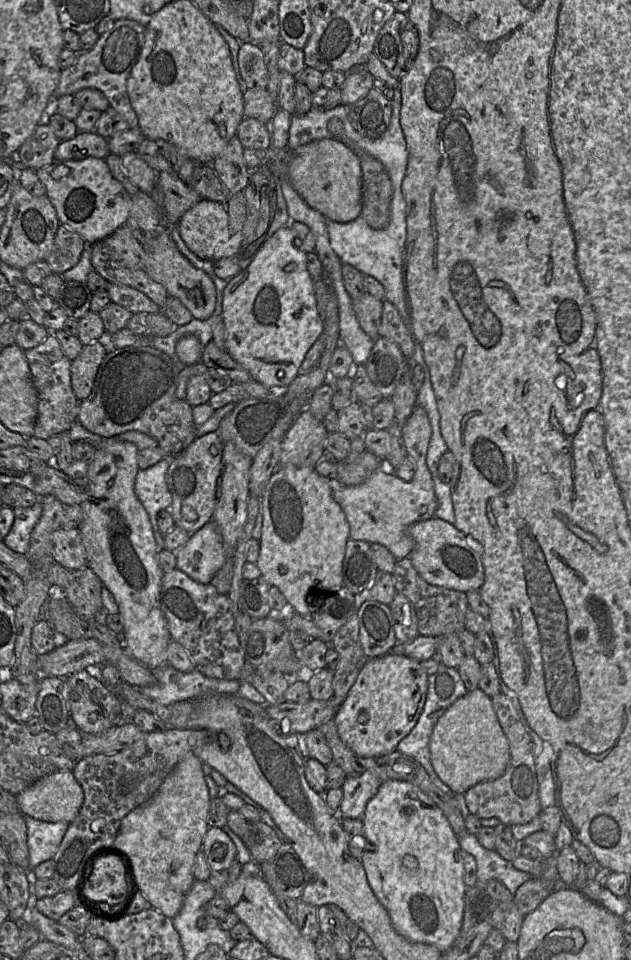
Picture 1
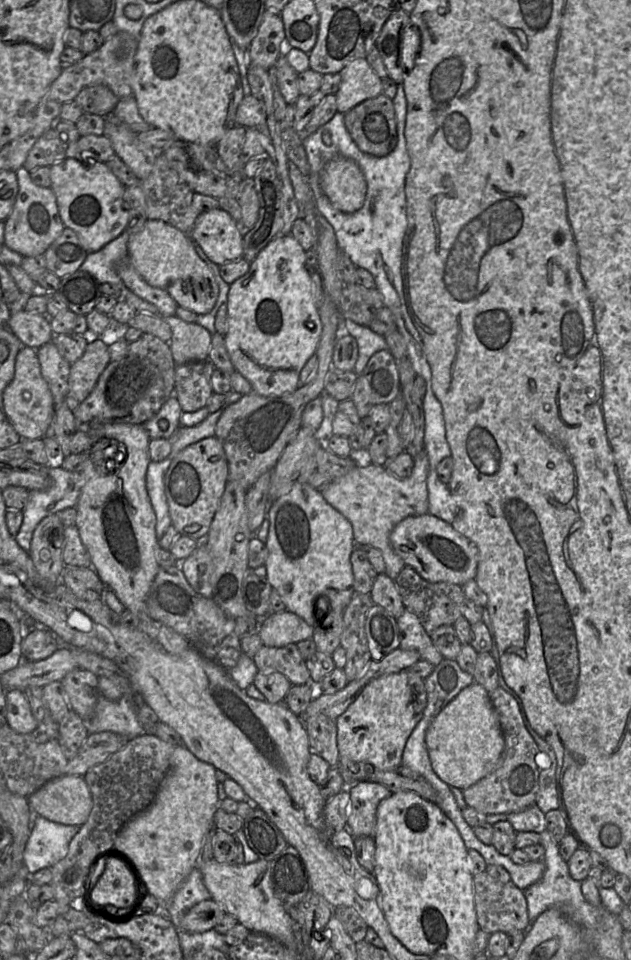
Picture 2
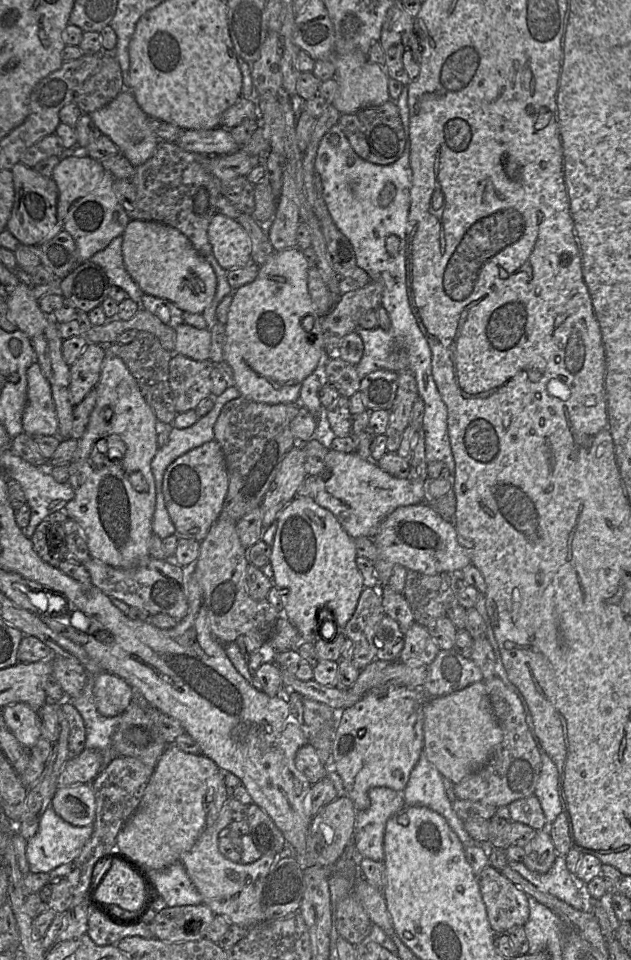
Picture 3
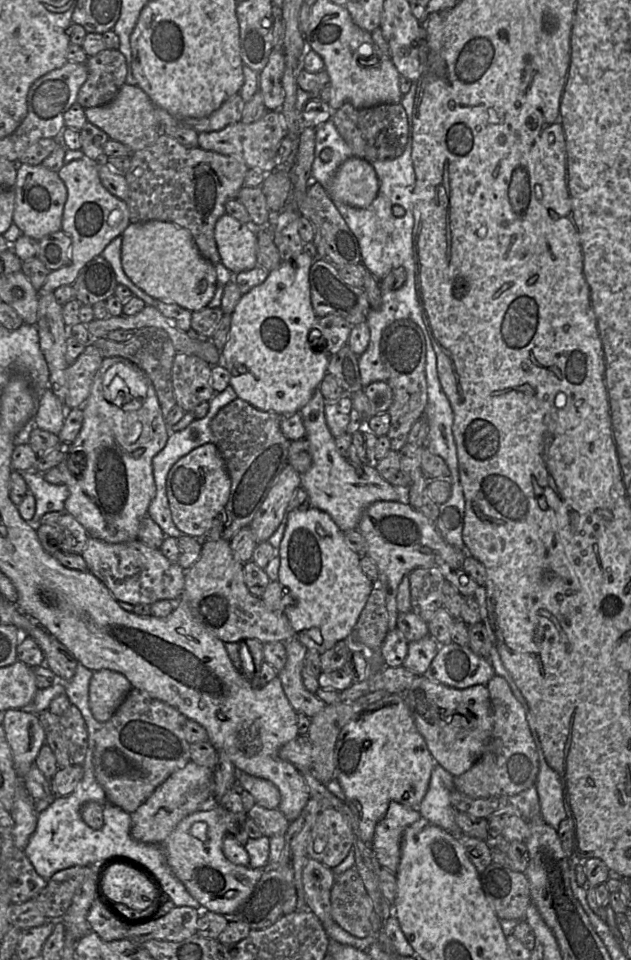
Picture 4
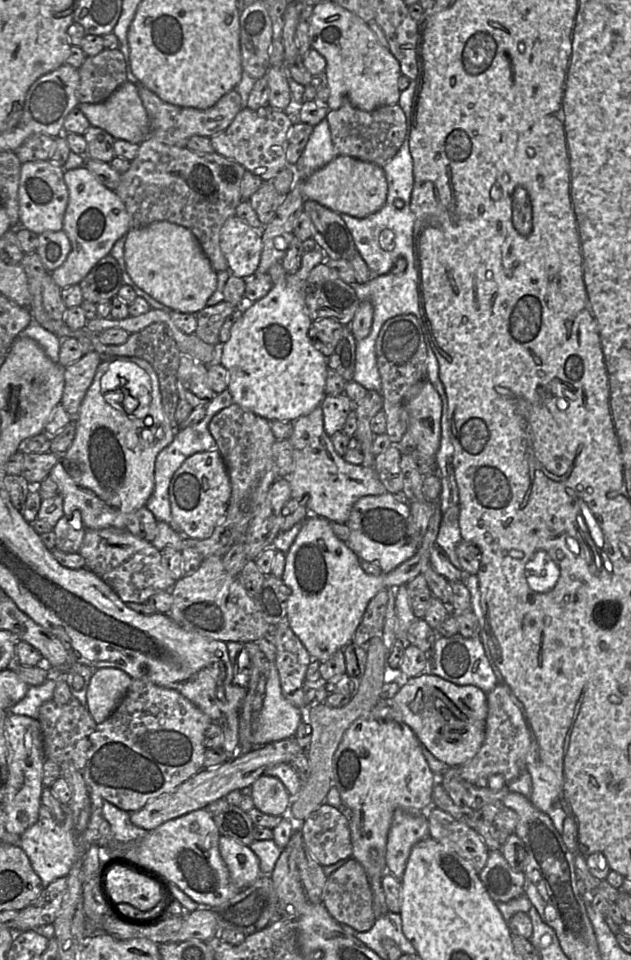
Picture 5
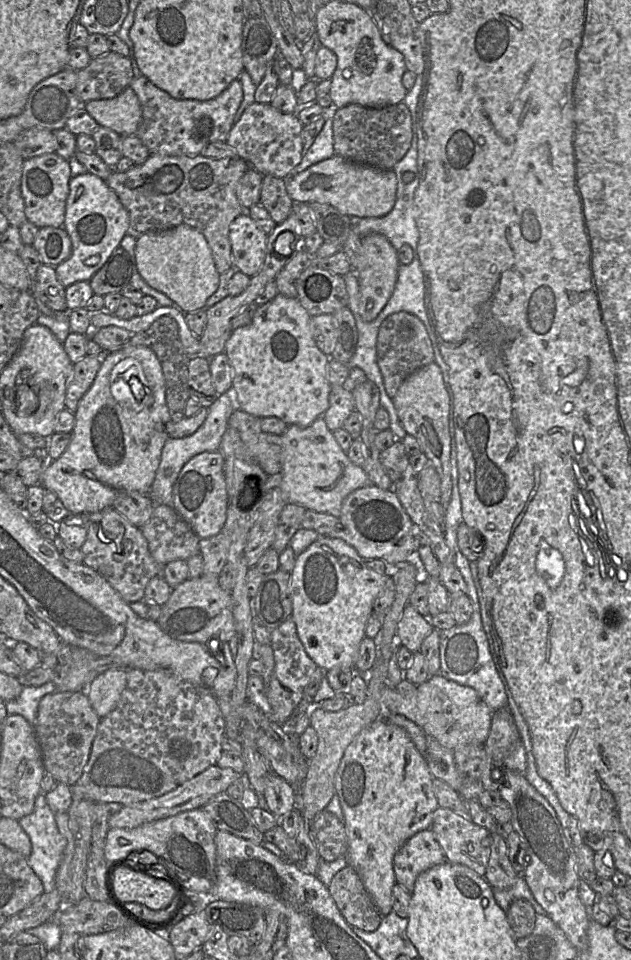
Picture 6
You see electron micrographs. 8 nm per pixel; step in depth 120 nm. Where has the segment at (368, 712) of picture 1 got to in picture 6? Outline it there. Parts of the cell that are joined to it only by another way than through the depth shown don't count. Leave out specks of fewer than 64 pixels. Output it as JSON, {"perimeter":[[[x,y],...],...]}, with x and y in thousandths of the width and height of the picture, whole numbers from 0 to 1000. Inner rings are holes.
{"perimeter":[[[605,748],[577,758],[563,768],[548,779],[534,801],[531,823],[545,849],[552,902],[564,907],[605,954],[615,953],[623,947],[626,890],[659,868],[683,863],[686,847],[696,841],[686,823],[686,811],[672,788],[661,781],[643,761]]]}

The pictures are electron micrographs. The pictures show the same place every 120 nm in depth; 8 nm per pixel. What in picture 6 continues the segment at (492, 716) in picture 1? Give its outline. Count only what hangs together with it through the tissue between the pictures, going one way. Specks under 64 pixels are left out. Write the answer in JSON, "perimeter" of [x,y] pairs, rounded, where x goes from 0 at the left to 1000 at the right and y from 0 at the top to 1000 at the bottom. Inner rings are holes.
{"perimeter":[[[699,703],[683,704],[661,714],[655,725],[639,725],[626,717],[610,716],[604,729],[618,743],[642,746],[675,766],[686,767],[700,777],[716,781],[735,775],[767,775],[775,766],[781,742],[761,723],[748,716],[708,708]]]}

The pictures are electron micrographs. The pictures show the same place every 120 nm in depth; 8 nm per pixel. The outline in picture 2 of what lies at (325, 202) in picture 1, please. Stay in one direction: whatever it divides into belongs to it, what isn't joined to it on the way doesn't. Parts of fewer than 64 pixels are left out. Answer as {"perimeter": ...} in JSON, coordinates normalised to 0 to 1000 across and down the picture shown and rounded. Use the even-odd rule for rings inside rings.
{"perimeter":[[[529,164],[507,180],[507,195],[525,213],[540,221],[561,222],[578,209],[582,192],[566,170]]]}

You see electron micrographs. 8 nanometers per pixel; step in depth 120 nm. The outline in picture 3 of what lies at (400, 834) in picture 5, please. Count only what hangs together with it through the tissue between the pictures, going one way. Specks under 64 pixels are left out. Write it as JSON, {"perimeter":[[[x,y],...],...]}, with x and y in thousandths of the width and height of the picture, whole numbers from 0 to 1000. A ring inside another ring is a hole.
{"perimeter":[[[613,820],[585,823],[586,840],[567,846],[563,852],[561,880],[572,893],[609,897],[609,866],[613,854],[643,838],[637,824]]]}

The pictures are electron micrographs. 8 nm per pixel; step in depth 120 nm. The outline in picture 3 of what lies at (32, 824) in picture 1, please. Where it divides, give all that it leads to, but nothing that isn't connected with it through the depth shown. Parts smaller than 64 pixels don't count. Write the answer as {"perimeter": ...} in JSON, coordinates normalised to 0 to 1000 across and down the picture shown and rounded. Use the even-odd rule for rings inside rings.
{"perimeter":[[[79,839],[68,847],[60,865],[43,875],[41,893],[49,909],[78,909],[125,892],[147,867],[147,859],[116,860],[100,854]]]}

